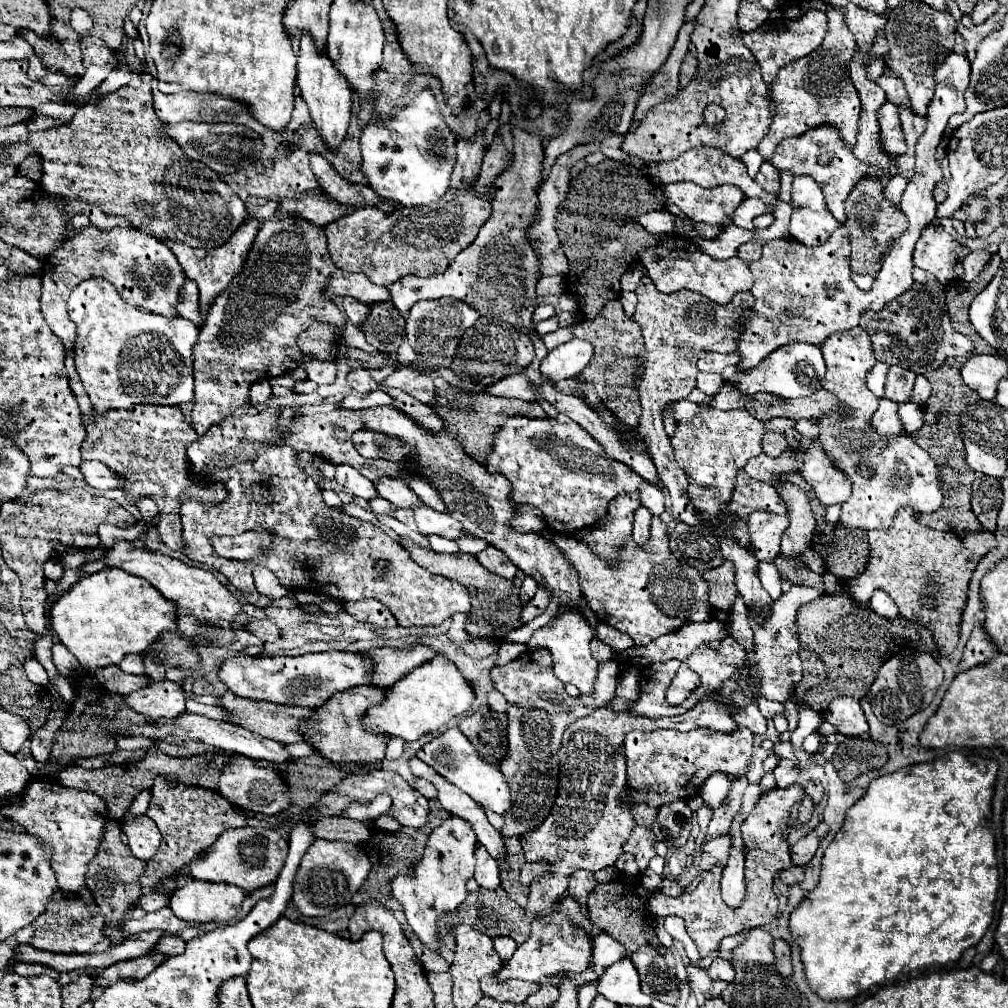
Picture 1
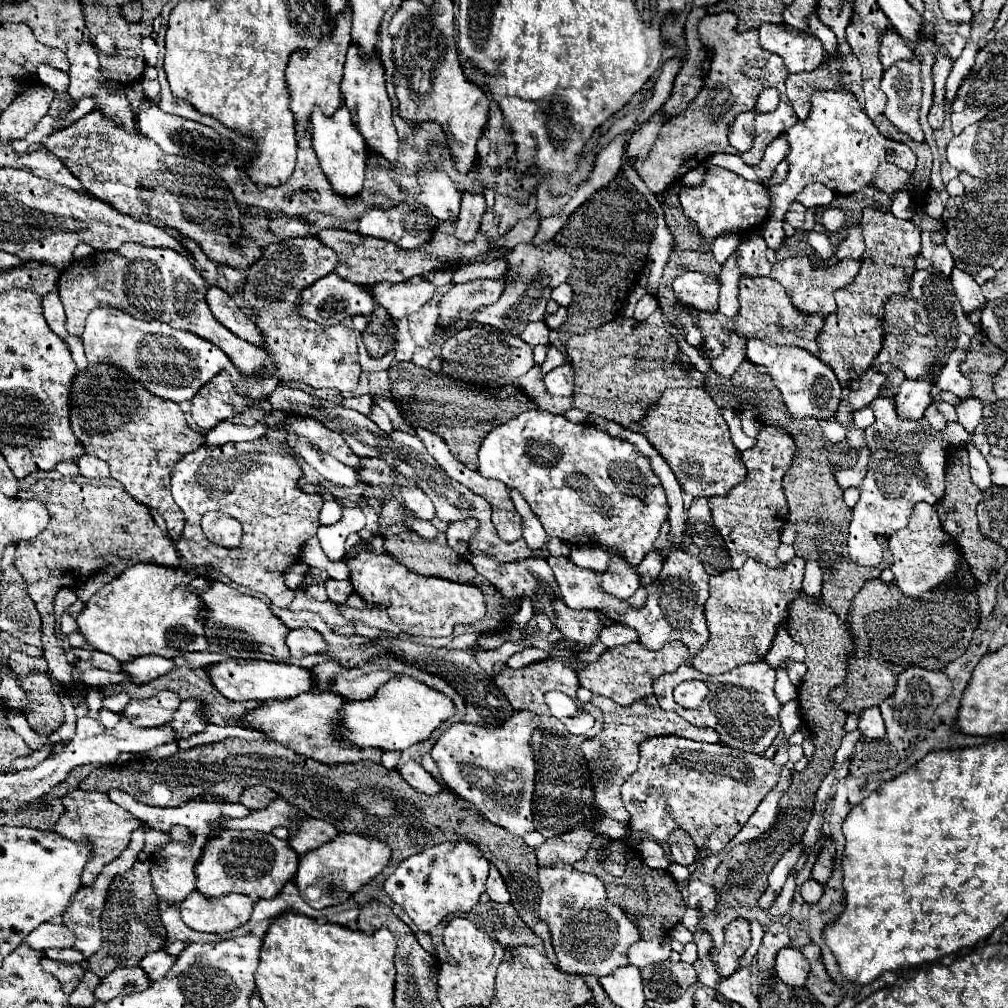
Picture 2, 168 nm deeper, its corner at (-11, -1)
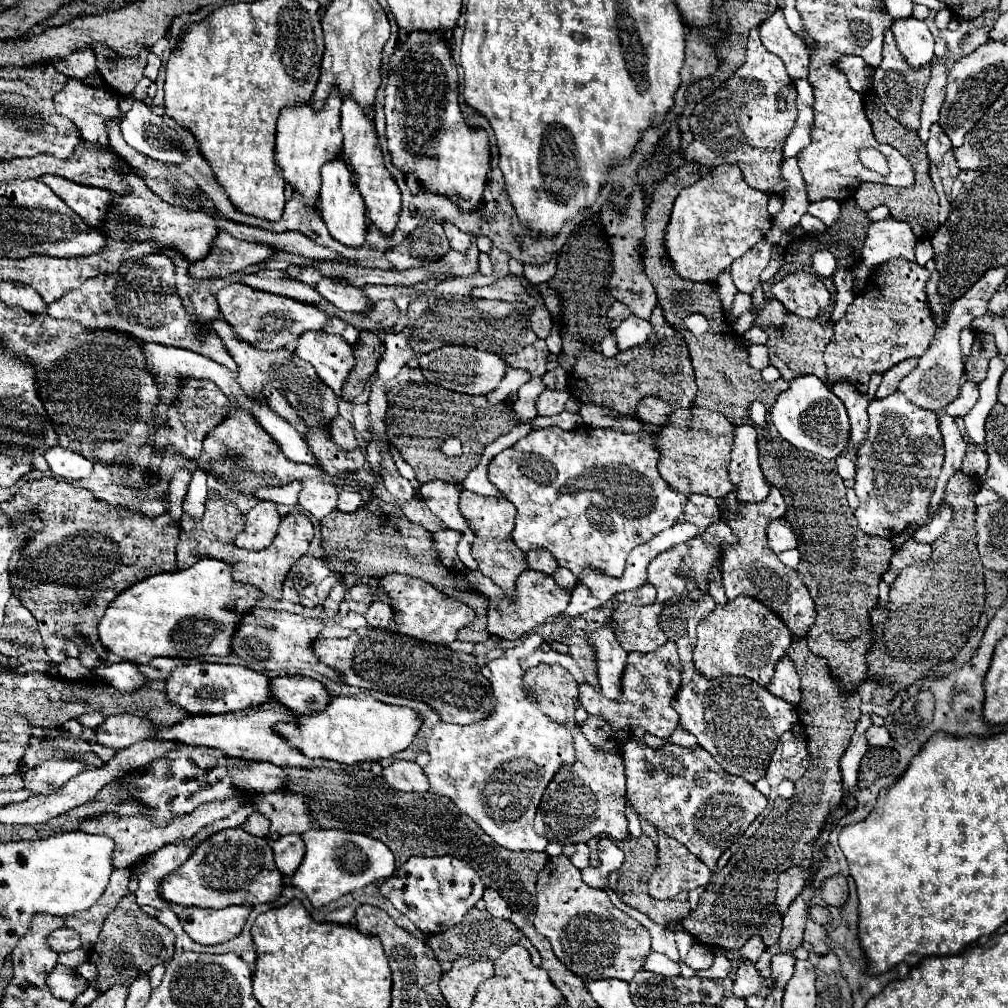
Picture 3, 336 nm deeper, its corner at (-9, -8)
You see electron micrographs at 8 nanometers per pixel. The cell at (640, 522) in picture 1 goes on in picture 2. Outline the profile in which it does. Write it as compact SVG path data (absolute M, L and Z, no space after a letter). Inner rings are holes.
M649 552L649 556L645 556L645 560L637 566L637 572L641 576L641 586L653 584L653 580L657 580L661 568L663 568L661 556L657 552Z

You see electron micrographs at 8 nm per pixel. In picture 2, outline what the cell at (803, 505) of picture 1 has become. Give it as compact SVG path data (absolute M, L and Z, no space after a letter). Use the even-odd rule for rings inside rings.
M795 556L783 568L757 566L755 560L747 560L739 570L725 570L711 576L711 594L705 602L709 644L691 658L689 666L703 674L723 674L741 664L763 660L777 628L785 622L793 600L799 596L803 572L805 560Z

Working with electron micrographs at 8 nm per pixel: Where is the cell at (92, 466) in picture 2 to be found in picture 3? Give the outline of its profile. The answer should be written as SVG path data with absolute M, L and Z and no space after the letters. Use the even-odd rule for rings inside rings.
M53 447L51 451L47 451L45 459L53 475L63 481L79 481L93 473L93 463L87 457L67 451L63 447Z

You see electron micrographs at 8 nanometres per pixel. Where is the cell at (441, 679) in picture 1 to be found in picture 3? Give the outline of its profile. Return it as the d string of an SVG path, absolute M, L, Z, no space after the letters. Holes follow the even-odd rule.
M357 693L351 697L335 697L325 711L309 717L303 715L299 723L279 723L277 731L307 757L323 757L351 765L359 761L381 761L399 751L405 751L421 729L423 719L425 717L421 713L409 707L381 703L367 693Z

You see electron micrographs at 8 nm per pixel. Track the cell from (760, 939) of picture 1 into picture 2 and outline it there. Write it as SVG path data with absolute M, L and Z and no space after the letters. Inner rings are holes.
M781 948L777 952L777 974L779 978L793 988L805 988L805 980L809 974L809 962L797 948Z

